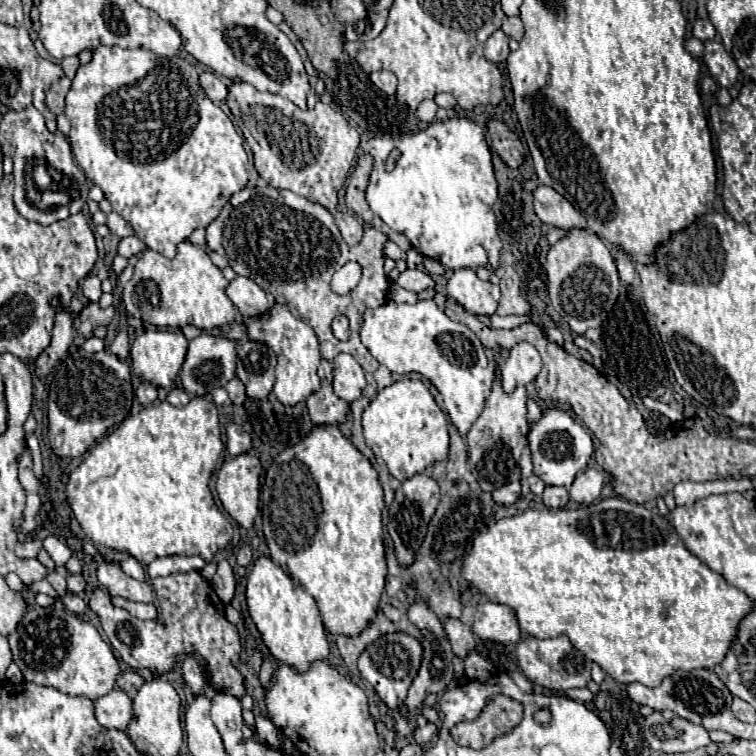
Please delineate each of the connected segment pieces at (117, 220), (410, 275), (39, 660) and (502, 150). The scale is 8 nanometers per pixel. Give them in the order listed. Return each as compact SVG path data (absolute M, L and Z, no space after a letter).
M117 212L107 214L107 226L111 230L111 234L123 238L123 236L133 236L133 228L129 226L129 222L125 222Z
M405 270L405 272L401 272L399 274L399 278L397 278L397 284L401 286L401 288L405 288L405 290L411 290L411 292L421 292L421 290L425 290L425 288L433 288L435 286L435 282L433 282L433 278L427 274L427 272L421 272L421 270Z
M37 606L25 612L17 632L9 636L9 644L13 662L21 668L25 680L41 686L53 686L71 696L87 696L91 700L101 698L115 688L121 674L113 648L101 638L95 626L79 620L67 610L57 612L53 606Z
M489 120L487 128L491 136L491 148L501 156L503 164L509 168L519 168L525 158L523 156L525 148L519 136L505 122L499 122L499 120Z

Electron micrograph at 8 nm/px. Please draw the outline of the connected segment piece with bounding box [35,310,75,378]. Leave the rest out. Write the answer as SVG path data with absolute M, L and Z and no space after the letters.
M57 310L51 344L35 358L35 374L39 378L45 378L51 372L51 368L67 354L69 346L73 344L73 336L75 334L73 334L71 316L65 310Z

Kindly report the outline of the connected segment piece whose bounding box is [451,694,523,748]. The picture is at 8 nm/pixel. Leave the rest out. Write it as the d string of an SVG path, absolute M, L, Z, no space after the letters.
M497 694L487 702L481 714L471 722L459 722L451 728L451 736L457 744L469 748L485 748L491 740L521 722L523 704Z

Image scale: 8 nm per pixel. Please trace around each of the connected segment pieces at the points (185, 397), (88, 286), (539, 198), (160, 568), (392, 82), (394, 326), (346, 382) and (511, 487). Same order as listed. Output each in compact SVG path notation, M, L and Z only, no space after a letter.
M173 388L173 390L169 392L169 396L167 396L167 402L173 404L173 406L185 406L189 400L191 400L191 398L189 398L189 394L187 394L183 388Z
M89 274L89 276L83 280L81 288L83 288L85 298L89 298L91 302L99 302L99 298L101 298L101 280L99 280L95 274Z
M539 186L533 190L535 198L535 214L541 222L557 228L585 228L585 218L567 202L561 194L557 194L551 186Z
M167 556L167 558L157 558L147 566L149 578L157 576L169 576L175 572L191 572L191 570L201 570L205 566L205 560L199 556Z
M389 70L373 72L371 82L373 82L379 90L383 90L383 92L387 92L387 94L395 94L395 90L397 90L397 76L395 76L393 72L389 72Z
M389 300L365 312L361 342L375 360L393 374L417 372L429 378L443 396L445 410L459 434L463 438L467 436L467 430L483 412L483 402L491 392L495 370L489 366L483 344L465 324L451 320L433 300L421 300L417 304L397 304Z
M339 354L333 362L335 362L335 380L333 380L335 394L339 398L351 398L351 402L361 398L361 392L367 384L363 368L355 362L351 354Z
M520 481L510 482L507 486L501 486L499 490L493 492L493 500L499 502L499 504L505 504L505 506L511 506L521 498L521 495Z

